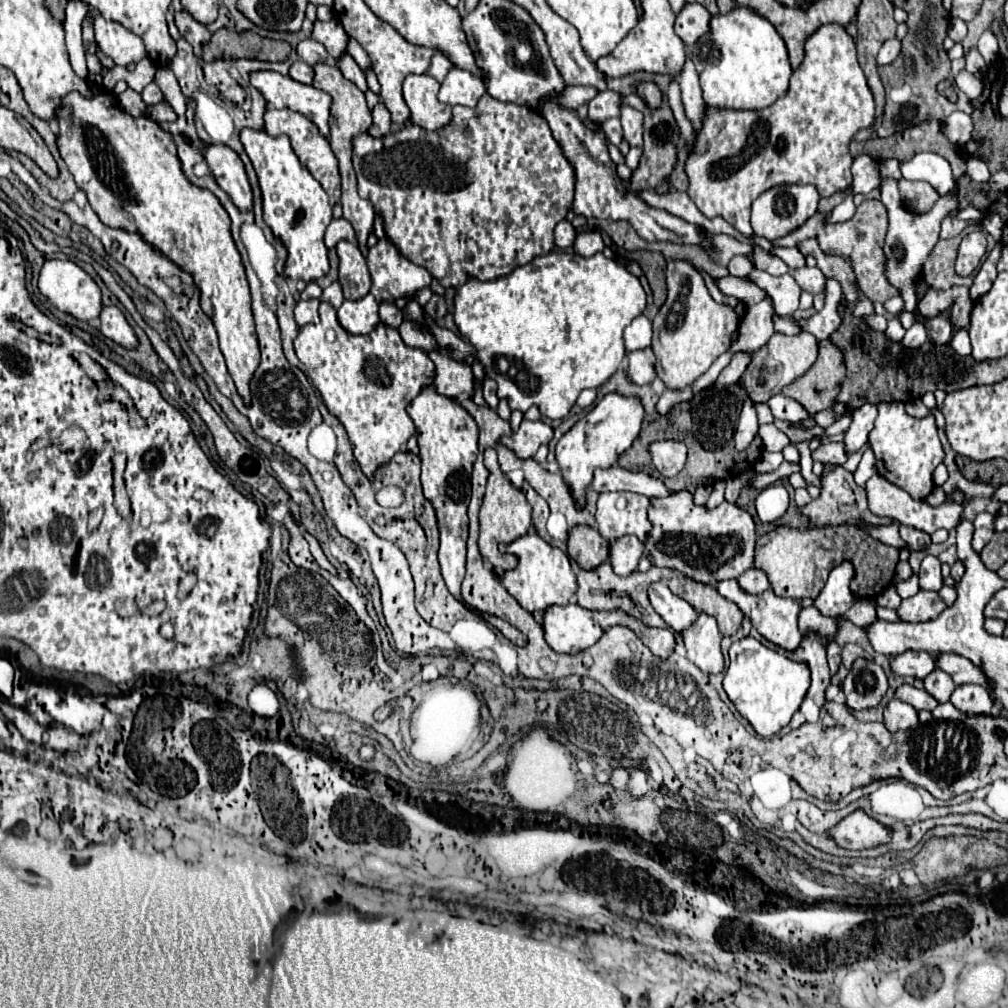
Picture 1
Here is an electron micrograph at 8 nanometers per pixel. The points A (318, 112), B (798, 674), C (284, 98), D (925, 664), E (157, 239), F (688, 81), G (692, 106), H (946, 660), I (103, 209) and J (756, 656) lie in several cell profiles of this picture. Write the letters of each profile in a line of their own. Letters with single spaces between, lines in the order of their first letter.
A C
B J
D
E I
F G
H

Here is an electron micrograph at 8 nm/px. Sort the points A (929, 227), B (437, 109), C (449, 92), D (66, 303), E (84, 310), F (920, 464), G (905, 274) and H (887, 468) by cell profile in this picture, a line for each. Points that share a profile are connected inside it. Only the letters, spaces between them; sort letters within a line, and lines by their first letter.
A G
B
C
D E
F H

